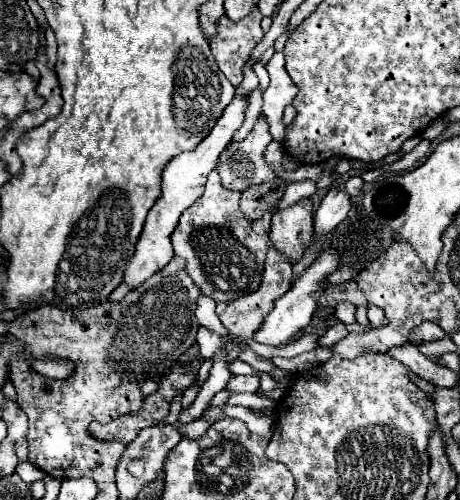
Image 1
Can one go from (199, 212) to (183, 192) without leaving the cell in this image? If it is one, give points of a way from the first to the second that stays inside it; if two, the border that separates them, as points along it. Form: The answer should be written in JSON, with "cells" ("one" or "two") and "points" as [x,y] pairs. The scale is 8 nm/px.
{"cells":"two","points":[[175,254],[171,236],[177,227],[180,215],[202,196],[208,175],[213,170],[217,170]]}

